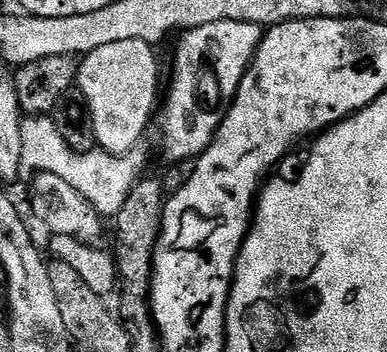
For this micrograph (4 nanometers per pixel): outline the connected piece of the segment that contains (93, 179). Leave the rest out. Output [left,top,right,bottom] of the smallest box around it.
[22,116,144,216]

